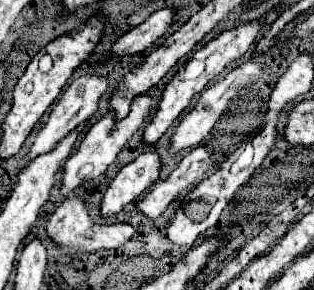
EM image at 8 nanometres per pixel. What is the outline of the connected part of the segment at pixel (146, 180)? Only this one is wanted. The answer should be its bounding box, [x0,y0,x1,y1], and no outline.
[101,150,161,218]

